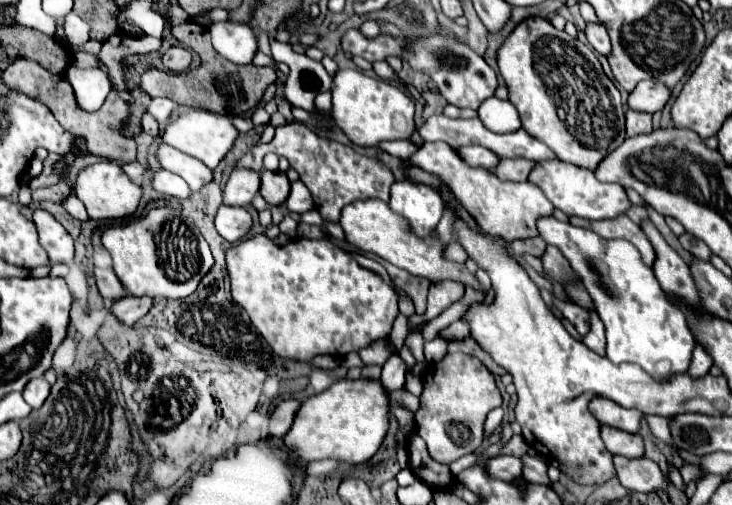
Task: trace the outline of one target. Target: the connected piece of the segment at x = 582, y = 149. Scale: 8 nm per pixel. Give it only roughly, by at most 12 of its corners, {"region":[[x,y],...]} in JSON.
{"region":[[529,16],[497,48],[523,128],[593,170],[625,108],[589,46]]}

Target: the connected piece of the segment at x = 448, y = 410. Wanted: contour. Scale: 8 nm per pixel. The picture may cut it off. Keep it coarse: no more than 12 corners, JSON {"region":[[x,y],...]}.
{"region":[[447,354],[423,374],[417,434],[433,460],[479,450],[501,406],[475,356]]}

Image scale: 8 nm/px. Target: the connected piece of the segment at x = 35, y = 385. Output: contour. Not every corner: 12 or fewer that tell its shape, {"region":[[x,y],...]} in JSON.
{"region":[[41,376],[27,384],[23,398],[39,410],[51,384]]}

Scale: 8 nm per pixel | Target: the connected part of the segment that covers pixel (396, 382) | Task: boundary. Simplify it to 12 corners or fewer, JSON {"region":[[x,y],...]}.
{"region":[[393,354],[383,364],[379,382],[387,394],[405,384],[403,360]]}

